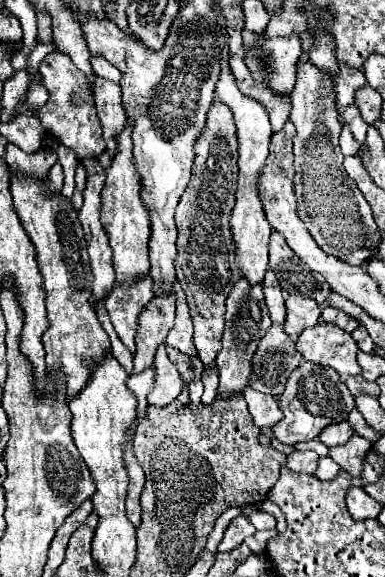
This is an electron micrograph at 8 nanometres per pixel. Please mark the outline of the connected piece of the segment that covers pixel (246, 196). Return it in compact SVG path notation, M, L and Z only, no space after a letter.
M225 41L223 47L223 59L221 59L221 75L215 87L215 99L223 101L223 105L229 105L233 117L235 117L235 127L237 127L237 137L239 137L239 183L237 183L237 203L231 211L231 231L233 239L237 245L237 263L241 267L243 277L249 279L251 285L263 281L265 271L267 271L267 243L269 243L269 233L271 225L267 223L267 217L263 215L263 203L259 201L259 173L263 171L263 165L269 155L269 137L271 137L271 125L269 125L269 113L259 101L243 95L237 87L235 75L229 67L229 45Z

